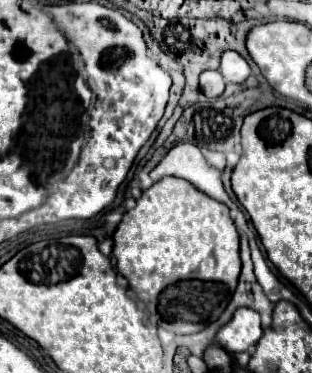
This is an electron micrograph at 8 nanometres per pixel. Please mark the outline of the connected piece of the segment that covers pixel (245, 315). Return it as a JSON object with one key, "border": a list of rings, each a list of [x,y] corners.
{"border":[[[240,307],[234,317],[218,331],[216,343],[220,343],[228,353],[248,351],[262,337],[260,315],[250,307]]]}

